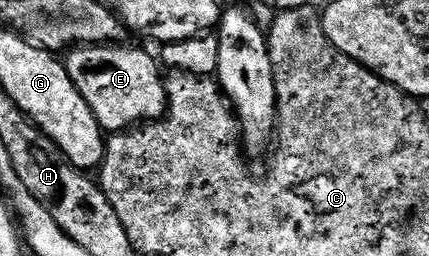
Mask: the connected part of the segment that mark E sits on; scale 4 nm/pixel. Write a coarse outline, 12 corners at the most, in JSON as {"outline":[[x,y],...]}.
{"outline":[[127,43],[80,45],[65,64],[100,129],[167,111],[160,66]]}

